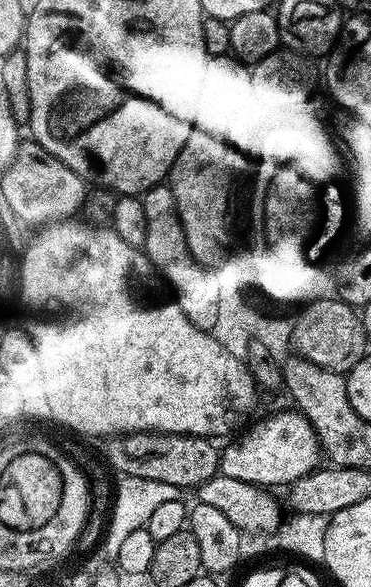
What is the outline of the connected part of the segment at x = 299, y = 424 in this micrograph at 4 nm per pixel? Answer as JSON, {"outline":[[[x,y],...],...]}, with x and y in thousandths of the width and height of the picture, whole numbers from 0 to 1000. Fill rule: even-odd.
{"outline":[[[782,698],[752,700],[701,721],[679,719],[652,739],[633,744],[647,748],[625,746],[625,755],[590,770],[590,807],[660,819],[685,830],[771,833],[836,802],[852,801],[865,784],[854,738],[806,698]]]}

